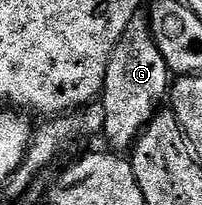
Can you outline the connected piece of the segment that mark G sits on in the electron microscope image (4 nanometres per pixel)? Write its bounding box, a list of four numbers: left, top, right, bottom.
[101,16,169,152]

